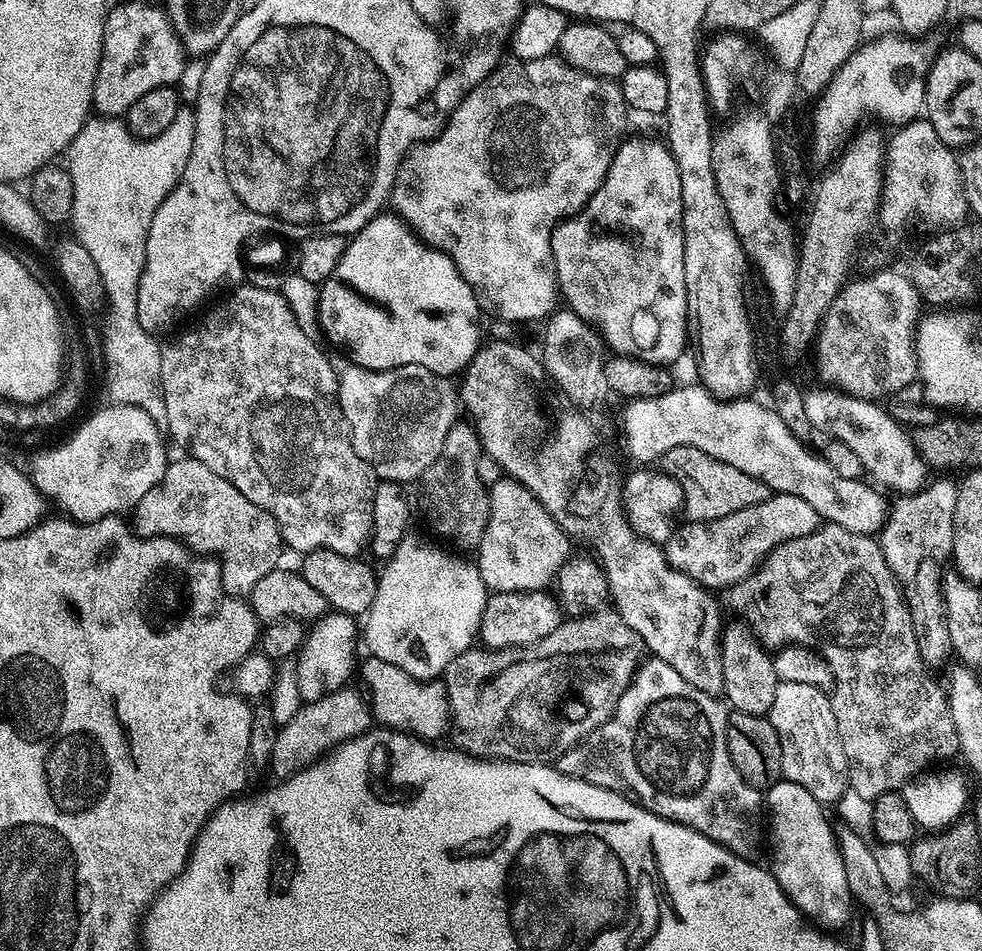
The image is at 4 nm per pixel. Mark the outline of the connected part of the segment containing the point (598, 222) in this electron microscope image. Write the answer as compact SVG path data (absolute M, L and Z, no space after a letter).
M628 140L619 145L612 160L603 186L588 199L588 203L574 216L561 219L552 231L550 243L556 267L556 282L561 297L568 299L567 307L584 320L593 322L601 332L604 342L615 355L633 356L636 360L646 360L651 364L671 365L690 344L690 301L686 290L684 273L684 199L682 198L682 178L676 165L676 157L667 143L656 140Z

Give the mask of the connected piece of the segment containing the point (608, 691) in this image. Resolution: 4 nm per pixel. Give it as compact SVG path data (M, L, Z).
M625 647L623 650L612 650L608 653L608 676L603 676L600 672L595 672L594 669L576 668L571 672L570 669L564 668L564 660L559 656L550 656L544 659L531 658L532 660L520 660L517 664L508 664L500 673L489 675L487 678L477 679L473 685L474 694L470 690L468 684L469 679L459 674L457 667L451 667L445 673L444 683L446 686L451 686L452 691L448 693L448 704L451 712L450 717L450 735L452 734L451 742L459 751L467 752L469 756L483 758L485 760L509 760L512 764L547 764L551 765L553 762L559 761L561 756L565 756L571 748L576 747L577 744L584 741L591 732L598 726L602 726L612 715L616 709L616 704L620 701L620 695L628 689L628 685L638 667L641 663L642 656L639 656L634 649Z

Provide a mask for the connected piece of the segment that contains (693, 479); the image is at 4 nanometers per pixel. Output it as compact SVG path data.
M680 446L675 448L660 457L658 464L665 473L680 480L681 484L684 485L688 507L690 506L694 514L693 519L698 522L726 518L728 514L746 510L755 504L761 504L762 501L768 499L770 496L770 489L758 478L754 478L750 474L742 474L742 470L734 470L734 466L730 466L726 462L722 462L718 458L706 454L706 450L698 450L694 446Z

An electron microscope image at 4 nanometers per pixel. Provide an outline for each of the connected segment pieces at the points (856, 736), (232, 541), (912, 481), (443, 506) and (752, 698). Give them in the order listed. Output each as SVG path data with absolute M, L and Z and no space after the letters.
M917 637L890 640L886 642L886 650L830 650L830 654L825 654L823 658L832 668L834 687L831 689L830 699L834 718L838 722L838 734L842 738L842 750L846 750L848 759L848 783L852 790L865 799L873 802L887 792L900 792L904 785L915 780L925 770L931 769L931 764L948 760L960 752L960 739L948 705L948 693L945 685L939 684L928 673L929 665L920 652Z
M174 459L167 465L157 485L138 501L131 513L131 527L138 536L168 536L196 554L211 554L219 559L224 591L244 598L254 585L281 563L280 529L266 510L254 506L226 478L214 474L201 460Z
M816 388L813 392L804 392L806 415L813 429L817 433L829 432L831 439L846 442L846 446L862 458L865 473L872 475L873 481L881 480L885 489L893 488L896 494L920 491L929 479L930 469L916 452L905 425L898 423L879 403L862 400L844 390L837 391Z
M457 422L446 436L442 454L418 481L420 512L425 522L441 536L441 541L453 540L458 547L472 550L479 549L490 514L489 489L478 478L477 462L481 455L480 440L471 423Z
M747 619L732 620L723 625L720 637L720 657L724 675L724 691L727 703L735 711L765 715L772 708L778 677L773 657L762 643L756 629Z

